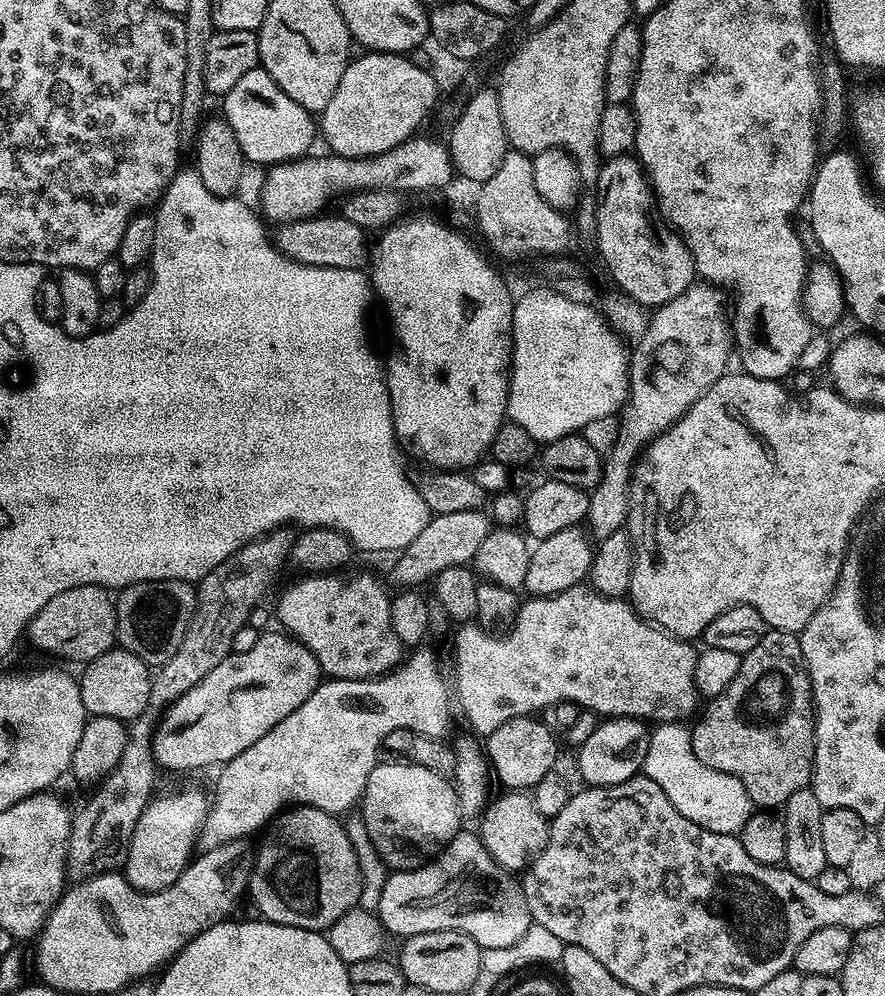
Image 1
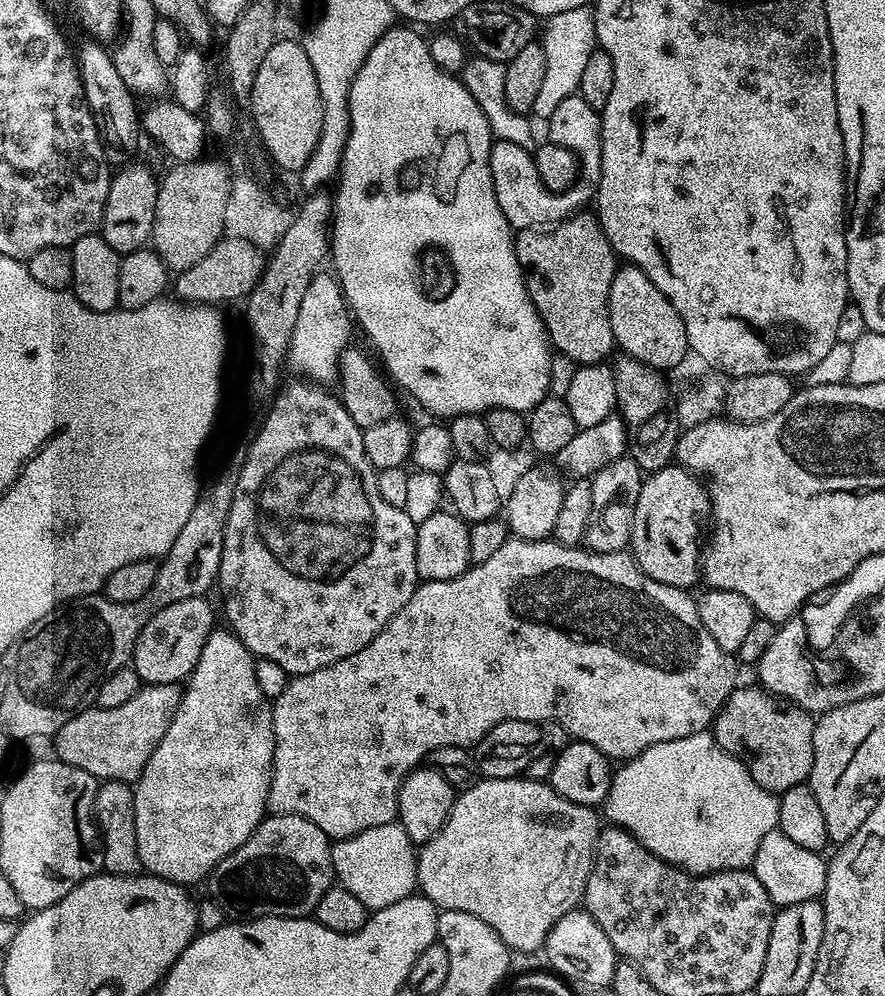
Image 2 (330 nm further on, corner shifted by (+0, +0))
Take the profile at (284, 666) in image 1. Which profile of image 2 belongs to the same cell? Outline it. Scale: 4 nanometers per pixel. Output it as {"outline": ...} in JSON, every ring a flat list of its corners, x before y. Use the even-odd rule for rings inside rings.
{"outline":[[149,684,141,687,134,698,130,698,130,702,122,702,122,706,117,708,93,706,79,712,70,718,70,722,66,722,66,726,56,731,55,759,78,766,78,770,86,770,86,774,100,782,139,780,144,763,150,754,154,754,158,742,162,742,162,734,166,734,178,710,181,695,181,689,175,684]]}

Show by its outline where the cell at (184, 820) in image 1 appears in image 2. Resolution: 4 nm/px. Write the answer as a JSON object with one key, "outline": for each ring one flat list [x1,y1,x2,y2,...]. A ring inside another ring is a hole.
{"outline":[[213,630,206,638,206,646,202,646,202,654,198,658,198,666,194,666,191,676,186,681,180,697,180,705,166,730,162,734,162,742,150,754,150,758,144,763,144,769,139,780,135,781,132,797,134,798,134,834,138,838,138,858,140,867,145,873,157,876,163,880,169,880,175,884,193,886,212,875,212,871,238,846,242,846,254,834,261,820,265,819,268,812,268,795,270,794,270,782,272,781,272,759,274,758,274,734,272,733,272,704,262,694,258,686,258,678,254,678,254,666,257,657,252,651,238,639,235,632,231,630]]}

